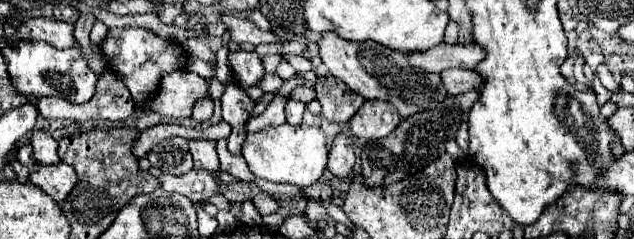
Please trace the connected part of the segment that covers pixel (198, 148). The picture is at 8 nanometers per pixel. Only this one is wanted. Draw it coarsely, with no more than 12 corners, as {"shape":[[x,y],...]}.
{"shape":[[213,140],[191,142],[193,168],[217,172]]}

